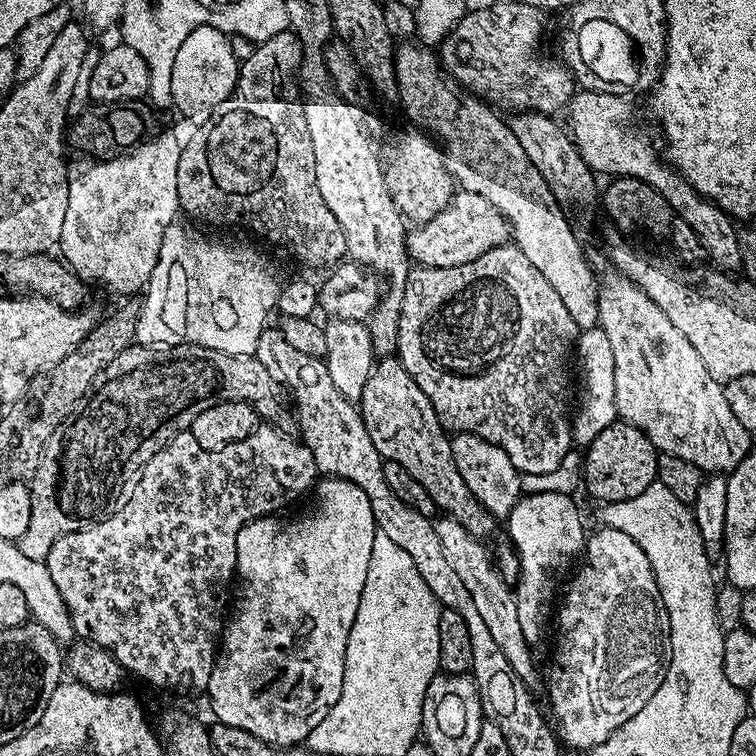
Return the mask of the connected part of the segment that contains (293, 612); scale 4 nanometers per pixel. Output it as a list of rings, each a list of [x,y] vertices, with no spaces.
[[[324,478],[315,485],[314,497],[316,505],[309,516],[301,520],[283,520],[283,515],[273,514],[260,516],[257,520],[251,520],[242,530],[238,530],[238,542],[236,543],[236,571],[238,588],[244,591],[230,608],[230,615],[224,625],[216,653],[216,664],[210,674],[210,682],[206,689],[206,695],[212,699],[212,712],[215,719],[226,726],[234,726],[242,730],[250,730],[254,738],[262,738],[262,742],[275,744],[277,748],[291,748],[300,746],[307,741],[310,730],[326,718],[326,714],[338,702],[342,694],[342,674],[344,673],[344,659],[346,658],[346,642],[350,638],[350,626],[354,626],[354,618],[358,614],[358,602],[362,598],[362,586],[366,586],[366,570],[370,570],[370,550],[374,550],[374,538],[378,531],[374,510],[370,510],[370,498],[358,486],[349,480],[339,478]]]

